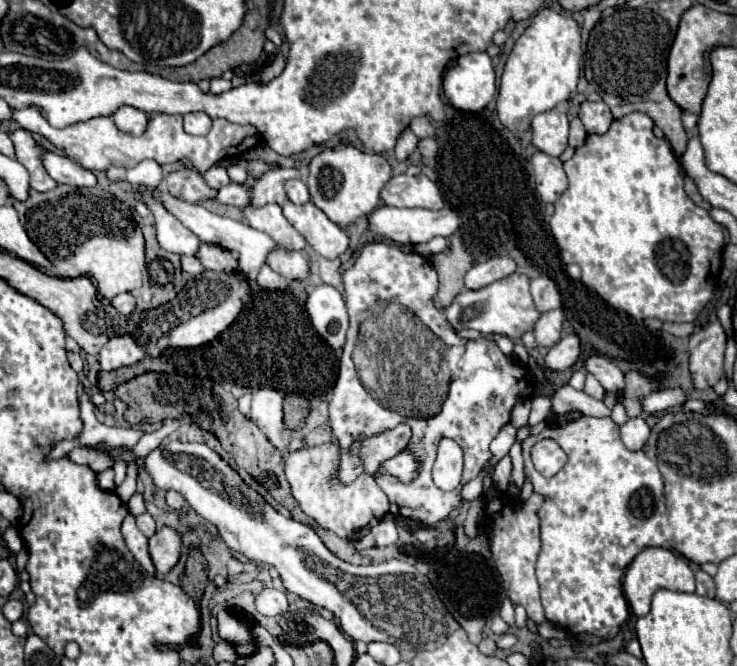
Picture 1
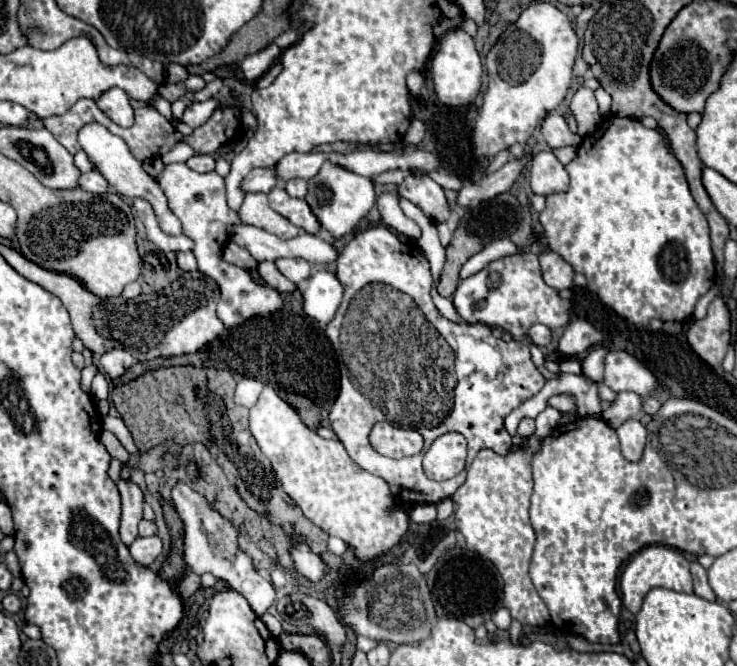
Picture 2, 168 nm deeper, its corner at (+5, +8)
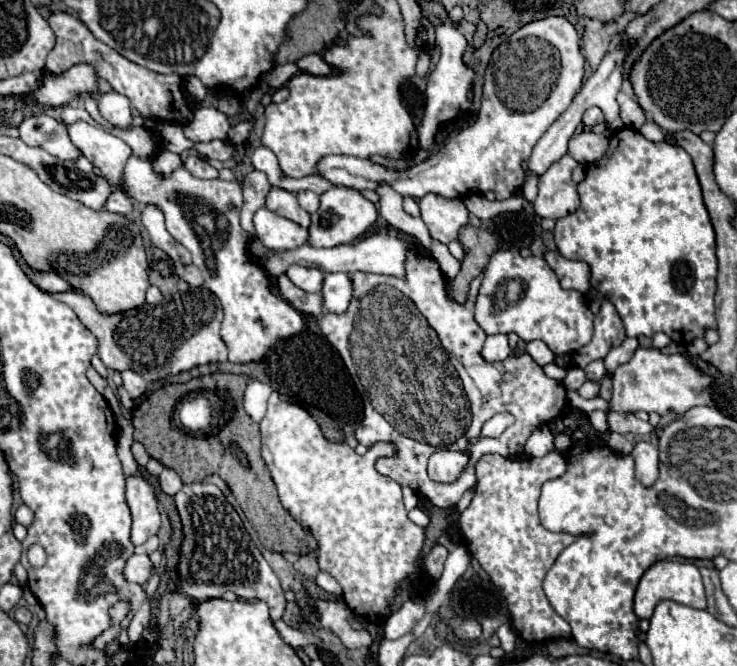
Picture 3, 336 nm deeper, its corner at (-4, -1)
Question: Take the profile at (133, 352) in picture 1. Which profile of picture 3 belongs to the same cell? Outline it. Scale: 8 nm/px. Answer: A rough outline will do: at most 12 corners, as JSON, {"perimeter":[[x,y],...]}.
{"perimeter":[[133,370],[121,372],[131,398],[145,394],[147,382]]}

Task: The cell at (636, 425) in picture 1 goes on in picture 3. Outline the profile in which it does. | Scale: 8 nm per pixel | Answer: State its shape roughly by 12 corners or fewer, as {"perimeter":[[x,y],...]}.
{"perimeter":[[637,442],[631,450],[635,476],[651,486],[659,476],[657,448]]}

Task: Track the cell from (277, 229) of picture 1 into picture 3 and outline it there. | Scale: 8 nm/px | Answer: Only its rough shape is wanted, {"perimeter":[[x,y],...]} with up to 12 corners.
{"perimeter":[[269,208],[253,216],[255,234],[269,250],[291,250],[309,232]]}

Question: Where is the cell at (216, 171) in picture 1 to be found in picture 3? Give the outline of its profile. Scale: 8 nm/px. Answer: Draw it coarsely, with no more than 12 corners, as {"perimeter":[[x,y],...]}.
{"perimeter":[[197,156],[185,166],[195,178],[217,178],[217,170]]}

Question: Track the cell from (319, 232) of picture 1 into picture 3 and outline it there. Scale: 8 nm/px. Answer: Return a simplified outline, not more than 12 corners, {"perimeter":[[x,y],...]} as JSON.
{"perimeter":[[293,192],[267,194],[271,212],[309,228],[309,214],[299,206]]}

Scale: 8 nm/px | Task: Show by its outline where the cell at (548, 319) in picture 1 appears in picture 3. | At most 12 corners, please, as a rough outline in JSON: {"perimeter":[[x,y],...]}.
{"perimeter":[[541,340],[527,344],[527,354],[545,366],[555,360],[555,354]]}

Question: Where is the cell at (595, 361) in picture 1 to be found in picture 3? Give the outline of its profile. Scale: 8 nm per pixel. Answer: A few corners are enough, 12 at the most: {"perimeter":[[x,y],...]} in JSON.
{"perimeter":[[637,348],[613,372],[613,412],[685,414],[713,378]]}

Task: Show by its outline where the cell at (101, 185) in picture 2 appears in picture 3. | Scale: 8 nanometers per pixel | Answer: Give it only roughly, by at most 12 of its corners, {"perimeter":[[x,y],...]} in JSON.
{"perimeter":[[111,192],[105,210],[131,212],[131,200],[123,192]]}

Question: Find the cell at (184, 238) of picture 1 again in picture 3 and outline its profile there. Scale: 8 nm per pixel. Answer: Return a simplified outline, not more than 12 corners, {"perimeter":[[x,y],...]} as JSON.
{"perimeter":[[75,122],[71,142],[123,190],[131,148],[101,126]]}

